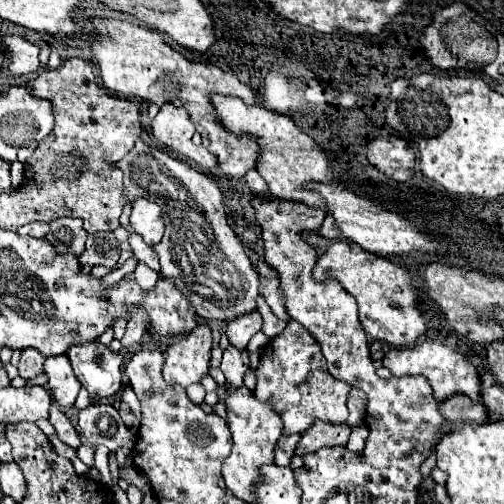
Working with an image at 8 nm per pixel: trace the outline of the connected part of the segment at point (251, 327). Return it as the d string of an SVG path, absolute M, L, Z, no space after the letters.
M251 311L251 313L245 313L237 319L233 319L227 327L227 337L231 341L231 345L235 345L237 349L245 349L249 339L261 331L261 325L263 325L263 317L261 313L257 311Z

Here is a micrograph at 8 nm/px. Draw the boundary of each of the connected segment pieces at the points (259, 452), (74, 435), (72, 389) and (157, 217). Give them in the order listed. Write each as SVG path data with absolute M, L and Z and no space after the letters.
M245 385L231 389L225 407L227 407L227 427L233 437L233 449L223 463L223 477L227 489L231 489L233 495L245 501L255 501L253 483L259 477L259 467L265 463L273 463L273 447L281 437L281 417L273 409L273 403L257 401L255 391L247 389Z
M53 405L53 407L49 409L49 423L57 429L57 437L59 437L63 443L67 443L69 447L75 447L75 449L81 445L81 437L79 437L79 433L77 433L77 429L73 427L71 419L69 419L57 405Z
M55 355L45 359L45 373L49 377L49 389L55 397L55 401L63 407L69 407L75 403L77 393L81 389L81 383L77 381L69 357L67 355Z
M139 197L137 201L133 201L131 227L149 245L157 245L165 233L165 221L163 221L161 207L157 203L149 201L147 197Z

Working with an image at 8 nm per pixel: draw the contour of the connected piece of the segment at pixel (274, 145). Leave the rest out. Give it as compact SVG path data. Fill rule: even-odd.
M213 95L211 101L225 127L229 127L233 133L249 133L259 137L261 157L257 161L257 171L263 175L271 193L277 199L305 203L307 207L321 209L325 215L331 215L323 197L319 197L319 193L313 189L305 189L307 183L337 183L337 177L333 175L333 169L329 167L329 155L325 153L321 145L317 145L307 133L303 133L293 123L291 117L277 115L259 105L245 105L237 97Z

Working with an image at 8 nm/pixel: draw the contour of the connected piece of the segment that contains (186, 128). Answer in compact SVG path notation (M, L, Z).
M171 103L163 105L157 117L151 121L151 129L153 129L155 139L159 139L169 149L181 153L183 157L191 159L195 165L203 169L215 169L219 165L217 155L193 143L195 125L185 109L175 107Z

